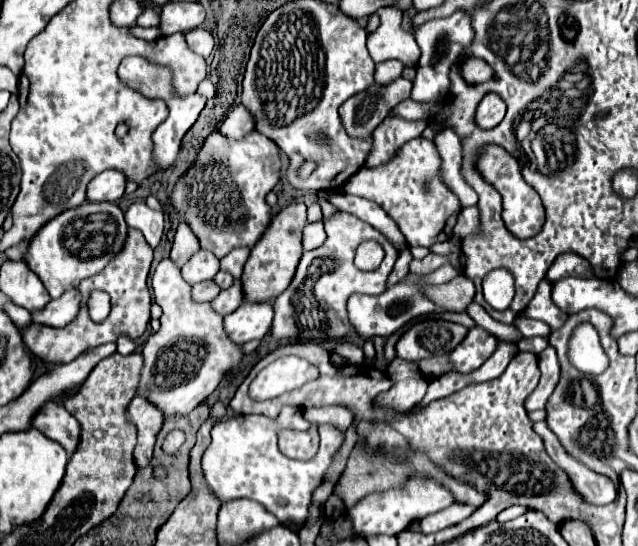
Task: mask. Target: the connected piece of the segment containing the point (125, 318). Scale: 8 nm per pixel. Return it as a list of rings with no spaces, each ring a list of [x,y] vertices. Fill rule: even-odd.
[[[130,228],[128,238],[124,242],[124,250],[120,250],[120,254],[116,254],[116,258],[112,258],[112,262],[108,262],[108,266],[100,274],[94,274],[92,278],[80,282],[78,286],[78,292],[82,296],[80,314],[64,328],[48,328],[42,324],[30,324],[20,328],[24,344],[30,348],[32,354],[42,358],[44,362],[62,364],[62,362],[72,362],[74,358],[78,358],[82,352],[90,348],[102,346],[106,342],[116,342],[120,336],[126,336],[130,340],[140,338],[146,332],[150,322],[150,292],[146,280],[148,280],[152,258],[154,258],[152,248],[148,246],[148,242],[144,242],[144,236],[138,230]],[[94,288],[108,292],[112,298],[112,310],[108,318],[102,322],[92,322],[86,308],[86,300],[90,296],[90,290]]]

